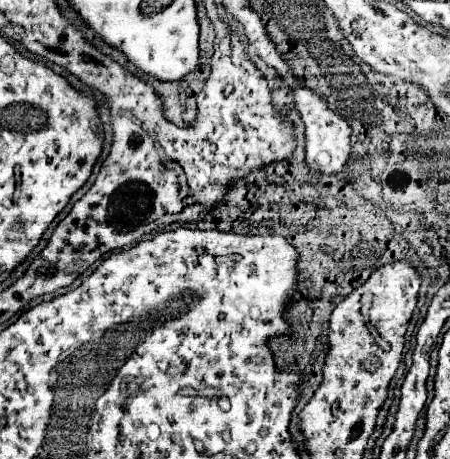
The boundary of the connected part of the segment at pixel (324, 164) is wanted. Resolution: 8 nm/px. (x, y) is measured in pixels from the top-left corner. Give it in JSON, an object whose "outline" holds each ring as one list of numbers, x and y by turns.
{"outline":[[294,83,290,89,294,93,292,107,300,113,306,127,306,165,318,173,338,173,346,165,350,153,350,125,334,111,330,111,322,97,318,97,316,93,306,93,306,89,298,83]]}

